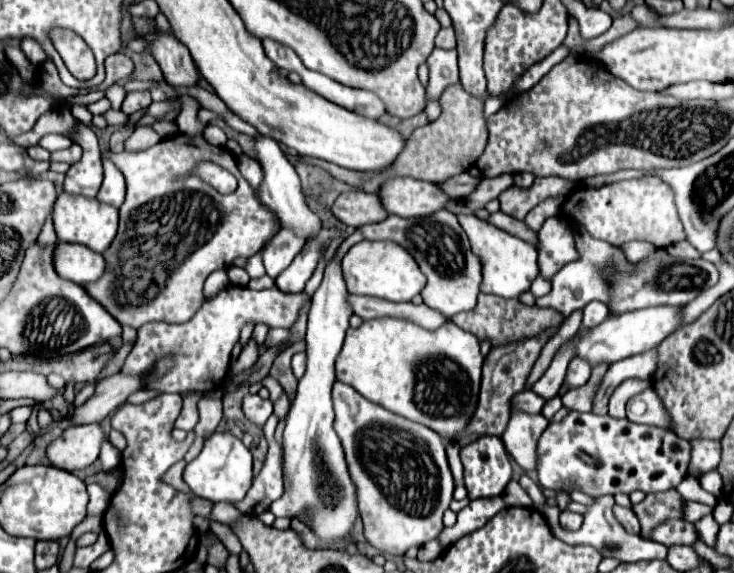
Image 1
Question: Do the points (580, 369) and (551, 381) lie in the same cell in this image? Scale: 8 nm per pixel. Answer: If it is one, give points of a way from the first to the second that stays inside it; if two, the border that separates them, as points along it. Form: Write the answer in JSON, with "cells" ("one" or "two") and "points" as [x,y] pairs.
{"cells":"two","points":[[564,384],[568,364],[576,356]]}

